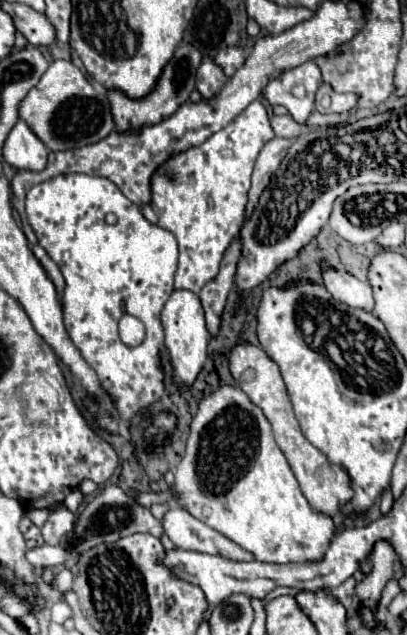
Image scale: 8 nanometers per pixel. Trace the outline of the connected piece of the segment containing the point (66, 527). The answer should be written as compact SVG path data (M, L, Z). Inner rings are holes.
M58 507L52 511L52 515L48 517L46 525L42 527L42 535L44 541L48 545L56 545L66 533L70 533L76 525L76 515L72 511L68 511L66 507Z

